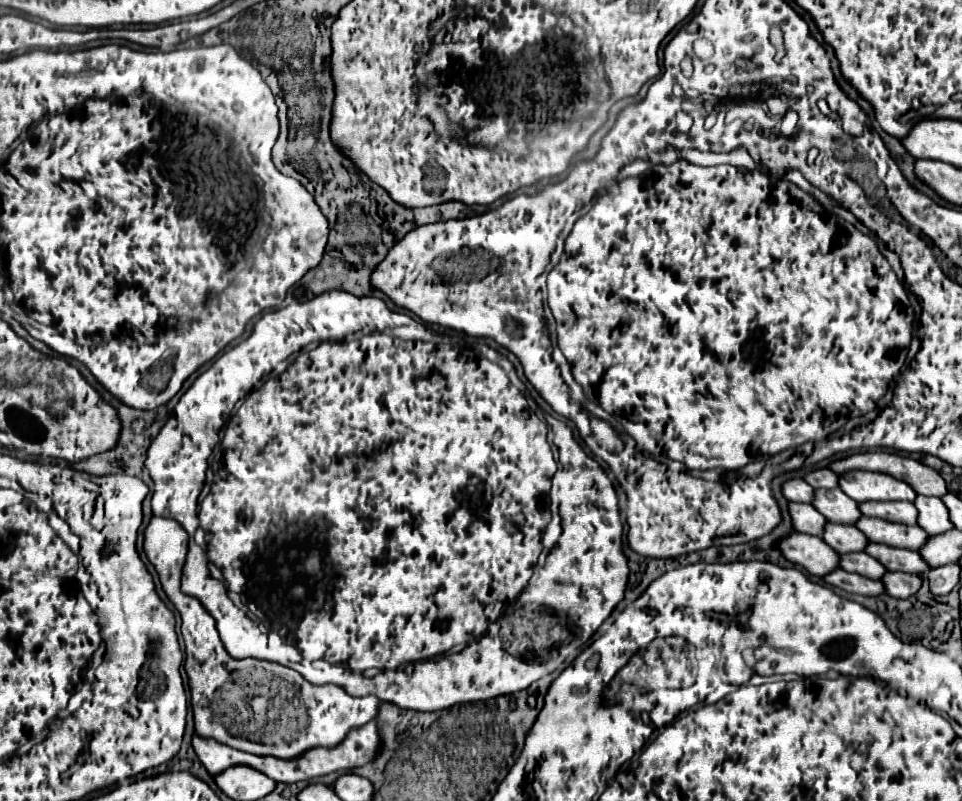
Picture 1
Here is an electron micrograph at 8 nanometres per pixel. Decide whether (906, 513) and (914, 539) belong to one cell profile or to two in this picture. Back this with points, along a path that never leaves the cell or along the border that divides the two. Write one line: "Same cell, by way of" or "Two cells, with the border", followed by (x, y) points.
Two cells, with the border (862, 515), (883, 518), (883, 520), (888, 520), (889, 522), (917, 525)

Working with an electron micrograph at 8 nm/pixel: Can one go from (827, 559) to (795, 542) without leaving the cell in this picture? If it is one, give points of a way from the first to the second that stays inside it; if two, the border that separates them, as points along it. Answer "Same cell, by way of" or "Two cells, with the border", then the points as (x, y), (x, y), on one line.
Same cell, by way of (812, 550)

